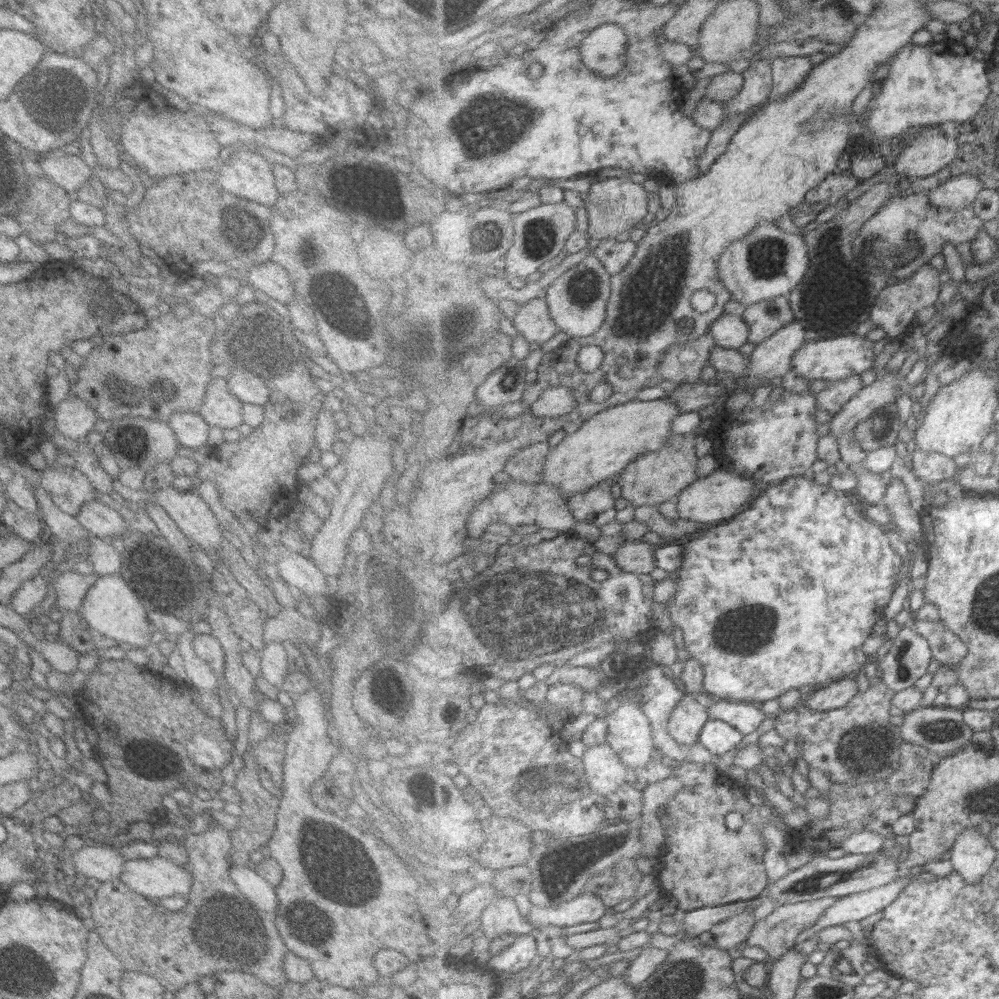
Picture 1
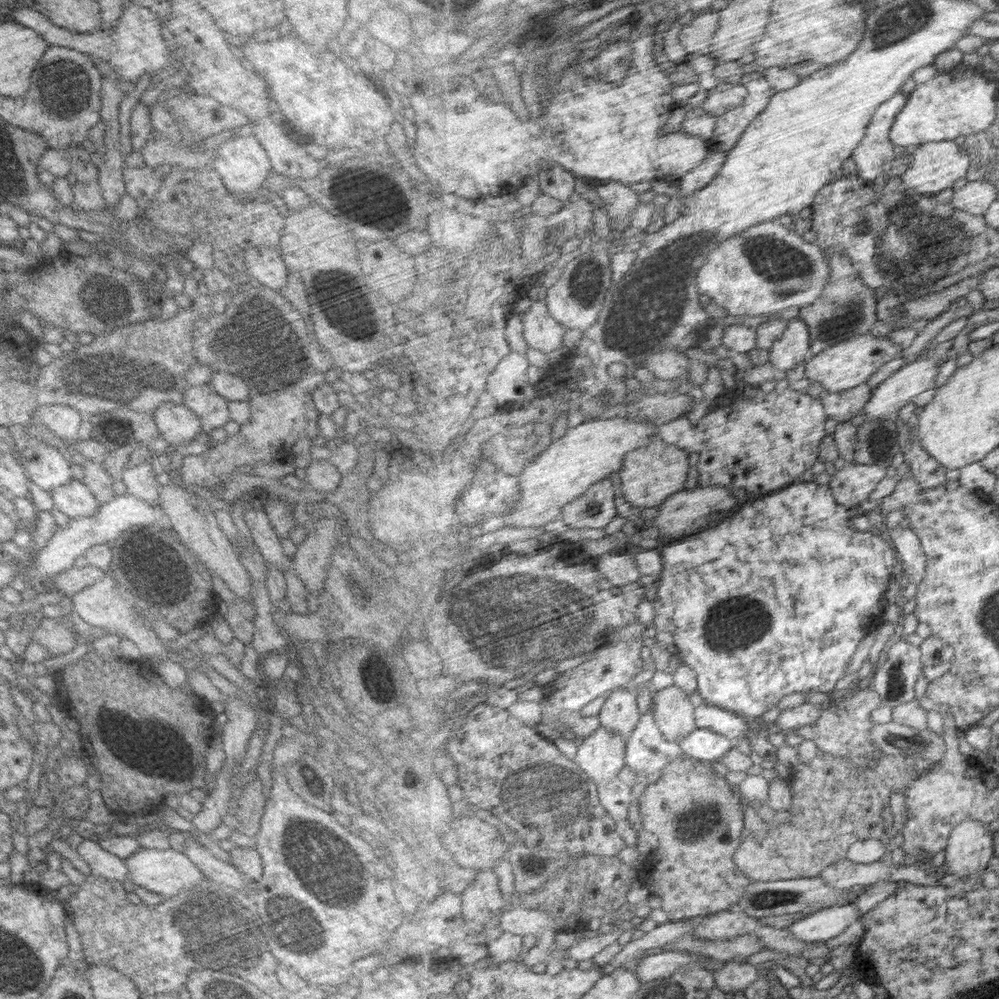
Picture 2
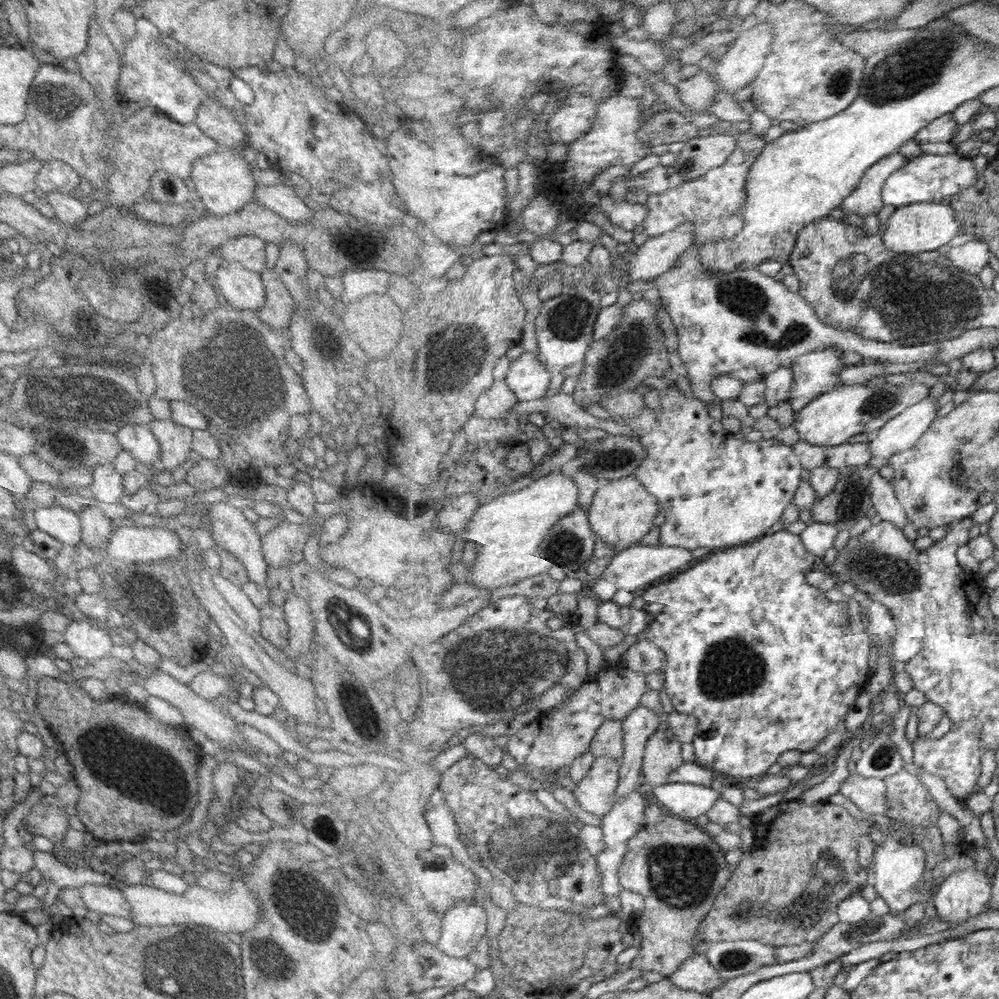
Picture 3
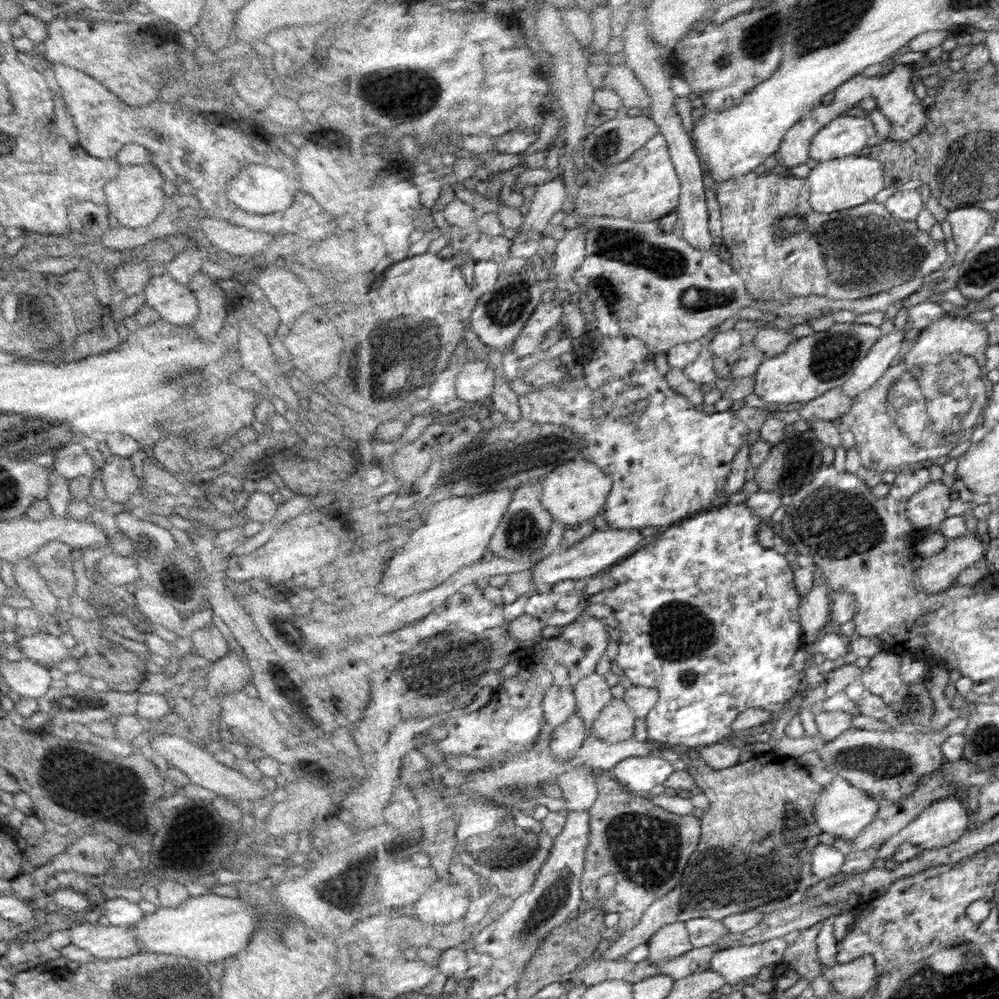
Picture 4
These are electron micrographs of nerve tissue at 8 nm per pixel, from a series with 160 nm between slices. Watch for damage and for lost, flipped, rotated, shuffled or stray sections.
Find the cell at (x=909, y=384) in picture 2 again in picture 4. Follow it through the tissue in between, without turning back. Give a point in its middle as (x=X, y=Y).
(x=880, y=361)

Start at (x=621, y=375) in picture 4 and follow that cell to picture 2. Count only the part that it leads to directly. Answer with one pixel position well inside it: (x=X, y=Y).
(x=764, y=445)

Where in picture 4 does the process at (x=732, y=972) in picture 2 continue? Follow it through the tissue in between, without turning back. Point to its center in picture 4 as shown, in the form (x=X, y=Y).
(x=695, y=990)

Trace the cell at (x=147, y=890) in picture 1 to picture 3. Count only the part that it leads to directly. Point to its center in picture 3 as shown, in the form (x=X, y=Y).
(x=236, y=912)

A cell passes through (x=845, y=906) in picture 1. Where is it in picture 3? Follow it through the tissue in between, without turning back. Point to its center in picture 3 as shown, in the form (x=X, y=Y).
(x=774, y=997)

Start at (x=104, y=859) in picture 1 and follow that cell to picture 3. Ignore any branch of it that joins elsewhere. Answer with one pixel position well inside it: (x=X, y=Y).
(x=102, y=899)

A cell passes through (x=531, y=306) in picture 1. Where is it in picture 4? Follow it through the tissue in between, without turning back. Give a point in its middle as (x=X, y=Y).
(x=476, y=381)

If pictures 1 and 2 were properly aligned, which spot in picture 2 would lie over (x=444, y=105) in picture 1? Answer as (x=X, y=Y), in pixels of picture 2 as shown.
(x=452, y=107)

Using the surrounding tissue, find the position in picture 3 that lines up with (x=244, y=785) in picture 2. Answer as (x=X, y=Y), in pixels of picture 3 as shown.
(x=230, y=821)

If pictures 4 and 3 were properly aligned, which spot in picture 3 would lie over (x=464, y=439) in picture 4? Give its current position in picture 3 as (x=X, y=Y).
(x=513, y=442)

